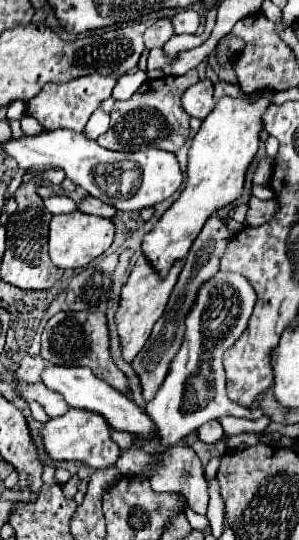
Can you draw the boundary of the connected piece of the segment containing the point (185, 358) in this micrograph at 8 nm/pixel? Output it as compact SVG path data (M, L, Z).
M217 271L195 297L195 303L185 319L183 343L171 361L169 373L159 387L157 395L145 405L145 411L159 427L161 443L175 445L179 439L195 431L195 427L223 415L235 415L239 418L257 420L264 415L261 407L251 409L231 403L225 393L225 371L223 371L223 353L231 347L239 335L247 329L247 321L255 307L255 289L247 283L245 277L235 277L229 271Z

